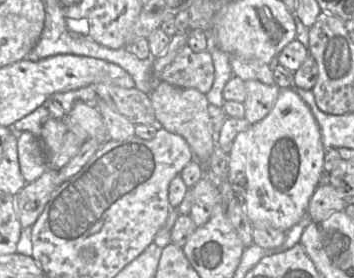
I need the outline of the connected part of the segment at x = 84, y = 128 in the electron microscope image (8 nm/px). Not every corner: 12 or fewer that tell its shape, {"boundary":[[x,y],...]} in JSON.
{"boundary":[[77,101],[64,118],[79,139],[109,139],[94,103]]}

